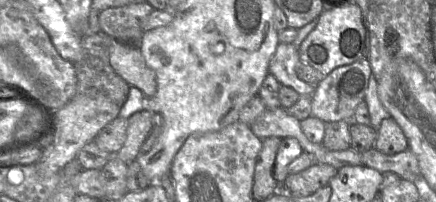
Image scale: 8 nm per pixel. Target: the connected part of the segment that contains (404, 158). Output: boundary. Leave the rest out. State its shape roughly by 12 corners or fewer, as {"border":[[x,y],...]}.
{"border":[[373,147],[362,153],[362,165],[396,173],[411,182],[420,176],[409,148],[387,155]]}

